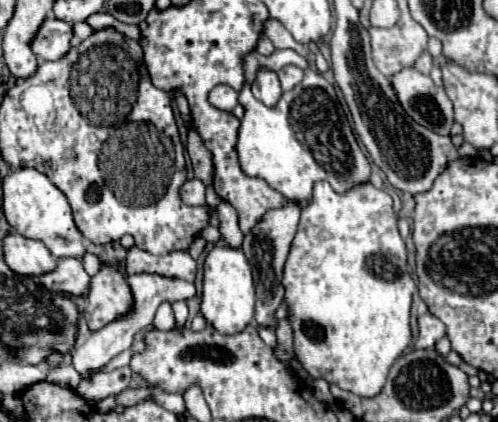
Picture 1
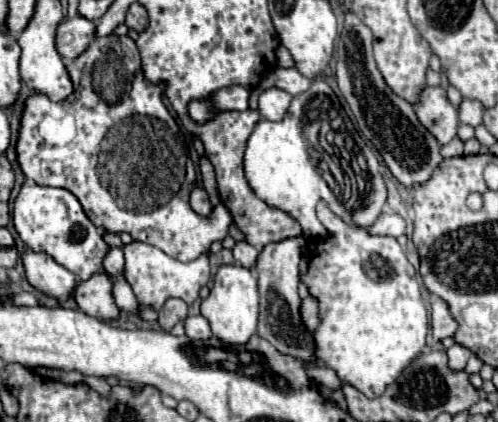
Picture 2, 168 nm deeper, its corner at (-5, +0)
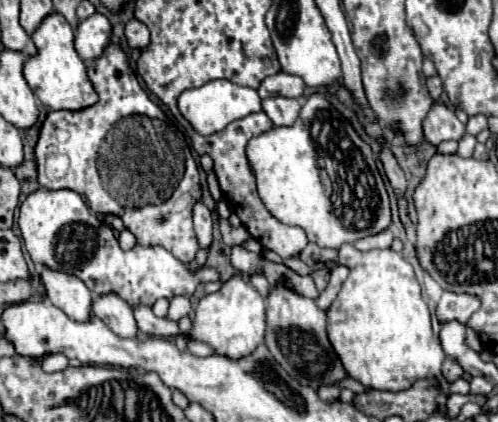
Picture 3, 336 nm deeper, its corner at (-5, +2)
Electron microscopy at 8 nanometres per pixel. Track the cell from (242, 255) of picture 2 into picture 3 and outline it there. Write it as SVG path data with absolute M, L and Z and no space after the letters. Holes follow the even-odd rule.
M253 274L253 276L249 278L249 282L253 284L253 288L255 288L263 298L267 298L267 294L269 294L269 282L267 282L261 274Z

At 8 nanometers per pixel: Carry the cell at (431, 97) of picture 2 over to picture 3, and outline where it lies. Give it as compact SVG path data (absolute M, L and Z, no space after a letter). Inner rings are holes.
M435 102L431 112L423 122L425 138L429 144L437 146L443 140L461 140L465 136L465 126L457 120L453 108Z

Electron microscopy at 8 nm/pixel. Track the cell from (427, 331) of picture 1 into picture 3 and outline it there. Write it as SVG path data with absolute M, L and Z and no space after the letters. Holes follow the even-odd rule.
M443 292L439 306L437 306L437 318L443 320L459 320L467 324L471 314L479 310L481 300L473 294L457 294L457 292Z

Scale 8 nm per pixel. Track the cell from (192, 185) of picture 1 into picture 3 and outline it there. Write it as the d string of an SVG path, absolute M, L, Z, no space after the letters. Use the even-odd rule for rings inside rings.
M197 202L193 208L193 220L195 220L195 234L199 240L199 248L209 248L213 242L211 236L211 214L203 202Z

